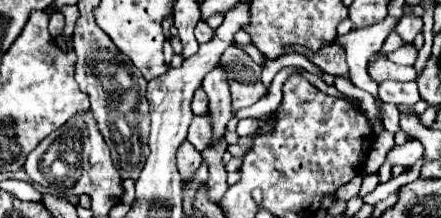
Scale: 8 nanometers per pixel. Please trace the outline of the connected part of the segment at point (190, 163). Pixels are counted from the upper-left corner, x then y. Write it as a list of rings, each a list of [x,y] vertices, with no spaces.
[[[186,140],[186,142],[178,148],[178,170],[180,170],[182,178],[184,178],[184,180],[192,178],[200,164],[202,164],[200,152],[198,152],[192,144],[188,144],[188,140]]]

